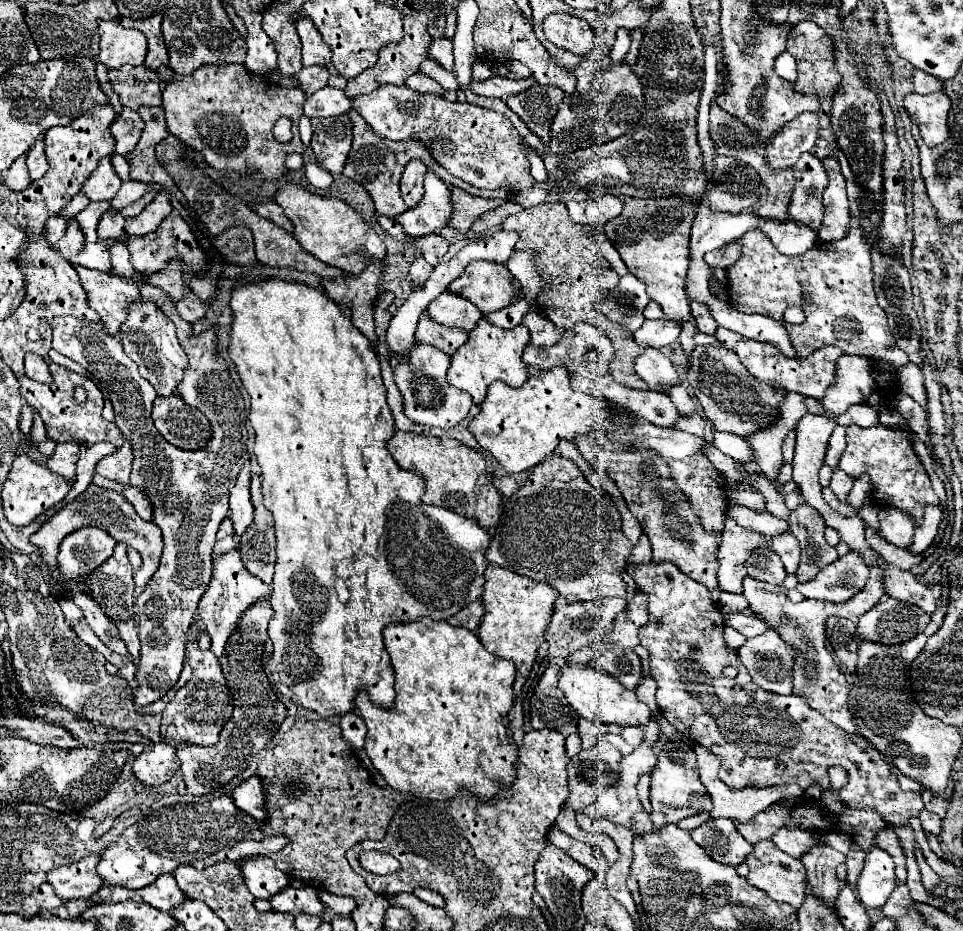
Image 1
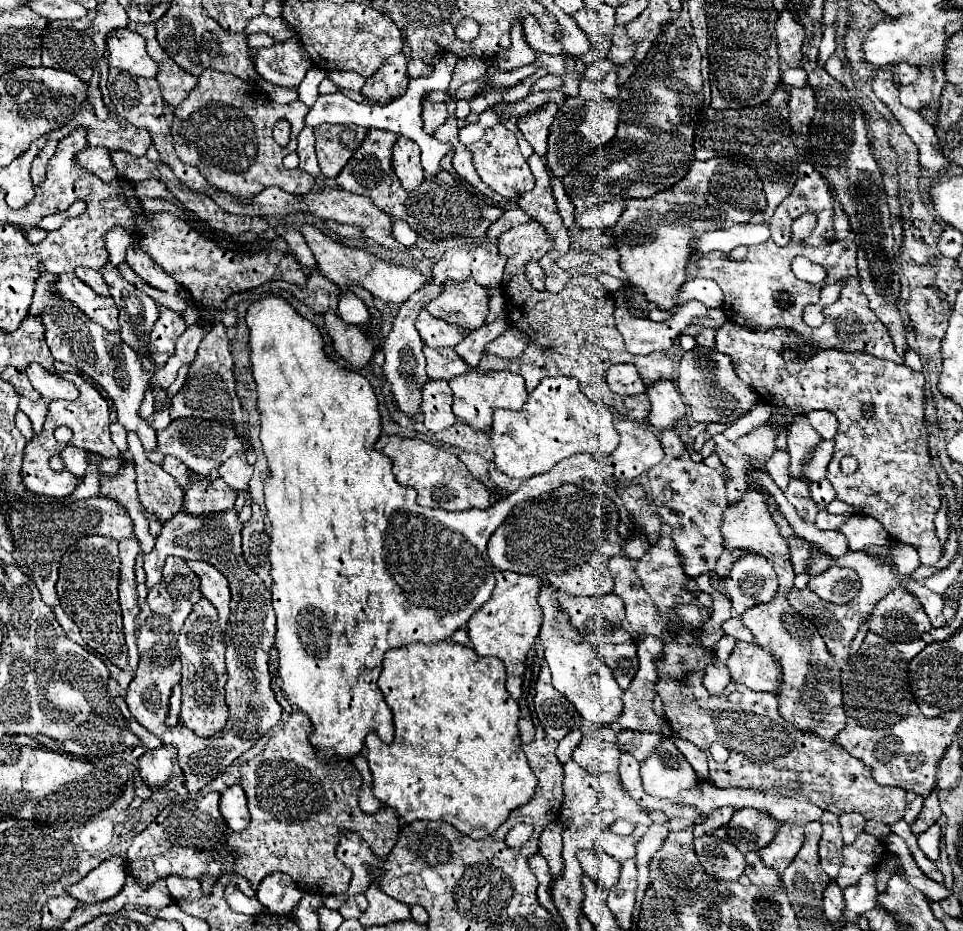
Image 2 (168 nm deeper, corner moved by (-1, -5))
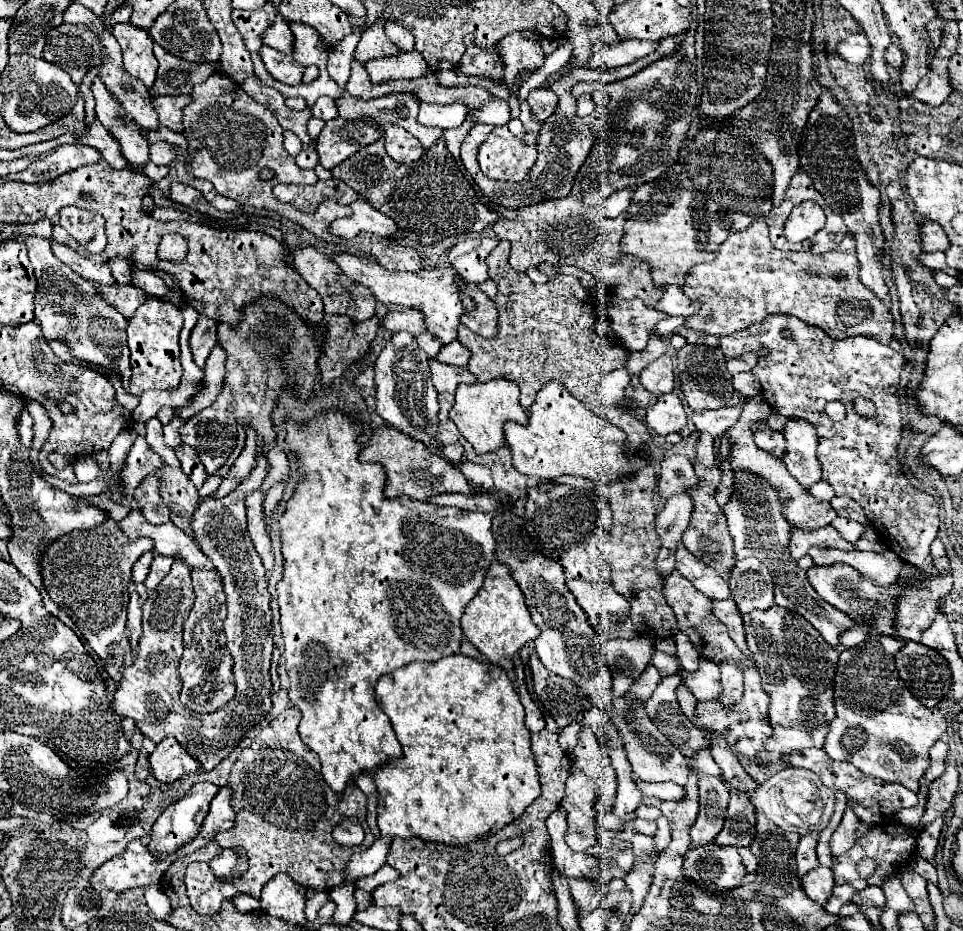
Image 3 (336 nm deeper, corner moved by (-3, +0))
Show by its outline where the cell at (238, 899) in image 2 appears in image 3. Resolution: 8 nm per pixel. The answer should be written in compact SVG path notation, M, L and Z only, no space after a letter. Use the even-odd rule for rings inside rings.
M237 894L237 896L233 898L233 904L235 904L235 908L237 908L239 912L253 912L253 910L260 909L259 900L253 898L253 896L249 896L249 894Z

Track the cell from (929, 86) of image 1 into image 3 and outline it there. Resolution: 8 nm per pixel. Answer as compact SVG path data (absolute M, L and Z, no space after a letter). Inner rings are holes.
M891 44L889 48L887 48L887 54L885 54L885 58L887 58L887 64L889 66L893 66L895 70L901 70L901 66L903 66L903 52L901 52L901 48L897 48L895 44Z

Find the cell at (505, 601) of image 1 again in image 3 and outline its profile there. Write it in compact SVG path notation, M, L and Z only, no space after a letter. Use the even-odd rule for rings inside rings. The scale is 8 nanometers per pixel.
M497 560L491 564L481 590L465 608L463 632L465 632L467 640L473 646L477 646L477 650L491 664L501 666L513 678L513 674L515 674L513 654L519 652L527 642L537 638L537 624L531 620L531 612L525 604L525 596L505 564L501 564Z

